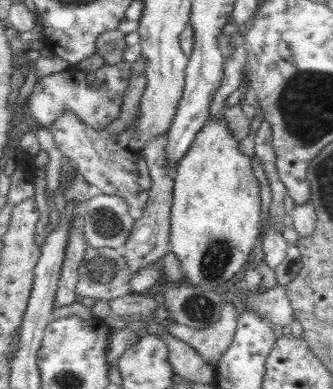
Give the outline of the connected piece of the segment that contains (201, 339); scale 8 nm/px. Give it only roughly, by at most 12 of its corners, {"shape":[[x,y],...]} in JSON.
{"shape":[[226,301],[218,322],[198,330],[162,320],[170,335],[217,365],[234,339],[236,306]]}

